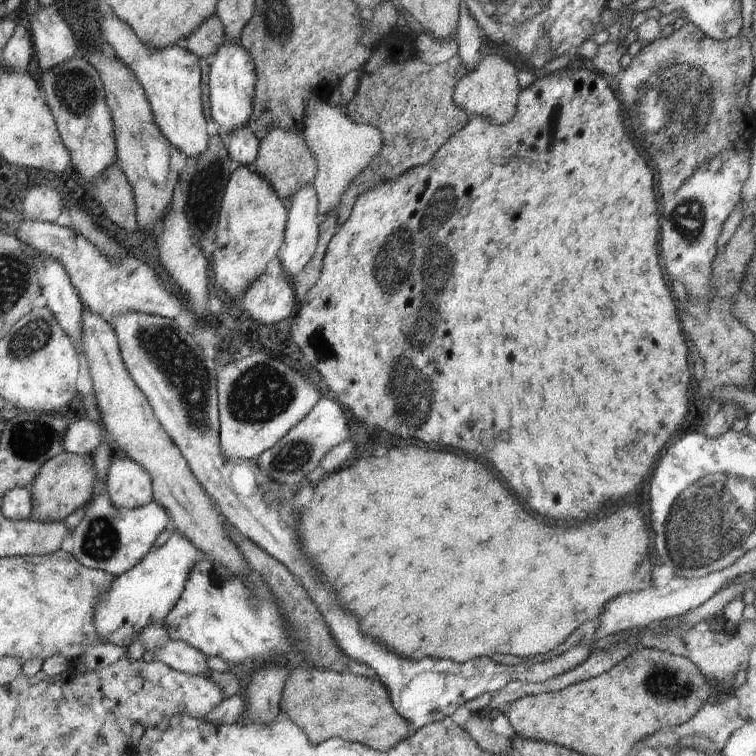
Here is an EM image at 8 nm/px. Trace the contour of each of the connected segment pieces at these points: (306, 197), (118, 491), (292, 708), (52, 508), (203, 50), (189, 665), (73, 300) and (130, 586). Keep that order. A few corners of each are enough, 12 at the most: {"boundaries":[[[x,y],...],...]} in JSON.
{"boundaries":[[[313,185],[292,196],[278,257],[291,279],[310,262],[321,216]],[[127,455],[109,464],[116,508],[153,501],[150,475]],[[299,666],[279,710],[312,746],[413,733],[380,679]],[[62,451],[30,485],[34,522],[62,522],[96,484],[92,456]],[[214,13],[192,36],[178,41],[199,59],[224,44],[225,30]],[[187,642],[154,648],[153,659],[188,675],[208,671],[208,658]],[[43,257],[41,294],[79,353],[82,312],[65,266]],[[173,531],[94,604],[106,644],[165,620],[208,556]]]}

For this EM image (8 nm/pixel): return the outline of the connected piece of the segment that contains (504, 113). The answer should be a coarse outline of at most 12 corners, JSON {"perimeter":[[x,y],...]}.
{"perimeter":[[488,52],[454,87],[471,118],[508,124],[521,88],[516,66]]}

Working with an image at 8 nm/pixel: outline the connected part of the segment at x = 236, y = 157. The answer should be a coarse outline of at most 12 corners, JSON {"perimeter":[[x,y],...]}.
{"perimeter":[[247,126],[226,138],[229,157],[252,167],[259,140]]}

